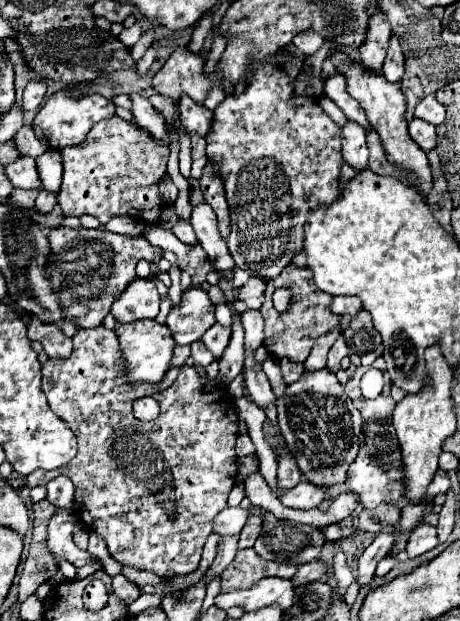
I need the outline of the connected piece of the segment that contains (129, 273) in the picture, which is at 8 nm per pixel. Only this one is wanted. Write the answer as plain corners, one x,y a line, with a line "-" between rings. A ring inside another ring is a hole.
59,227
59,229
51,229
49,231
49,243
51,249
55,251
49,257
49,265
47,265
47,275
51,279
53,285
59,285
59,297
61,297
61,307
65,309
65,313
75,319
81,327
99,327
105,319
105,315
111,311
113,301
121,295
121,291
125,291
125,287
137,277
135,275
135,265
139,259
147,259
151,263
159,263
159,259
163,257
163,251
149,245
143,237
127,237
127,235
119,235
119,233
109,233
109,231
101,231
101,229
69,229
69,227
-
85,241
99,241
97,247
97,263
107,263
107,277
91,277
89,271
83,273
83,285
75,285
71,281
71,273
67,273
61,265
61,255
57,249
61,249
61,245
83,245

